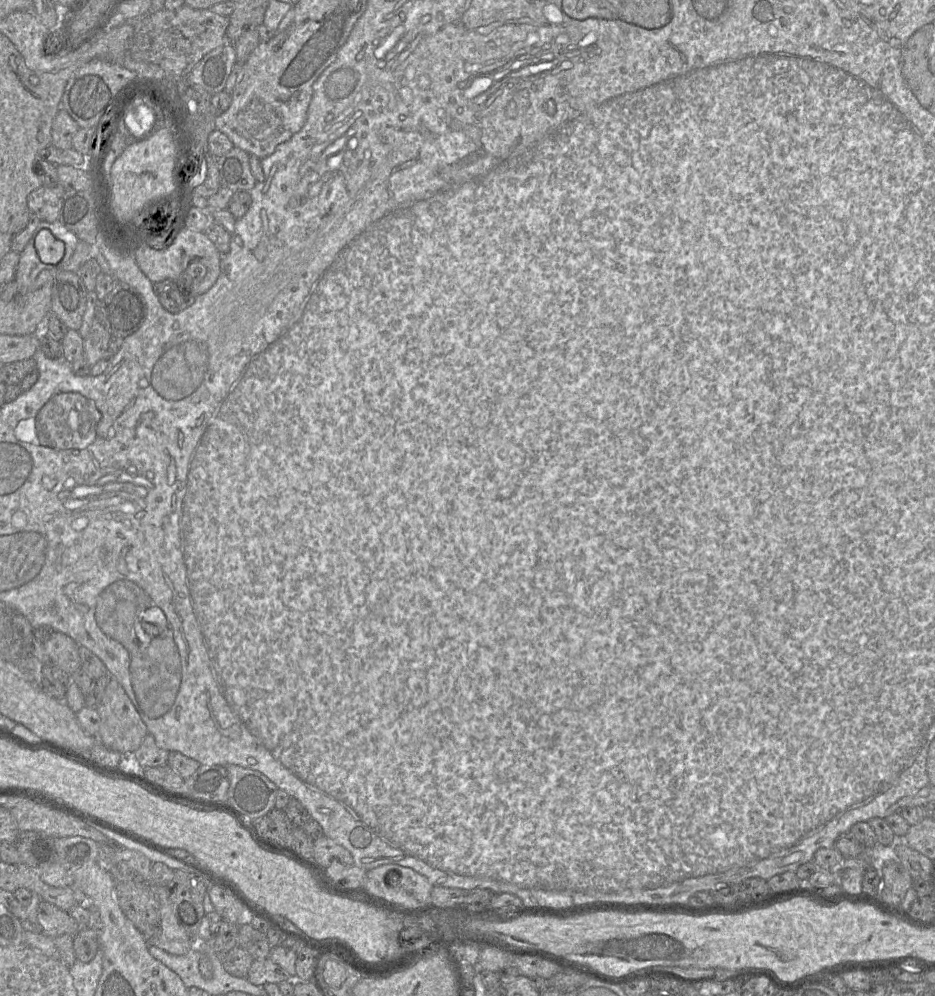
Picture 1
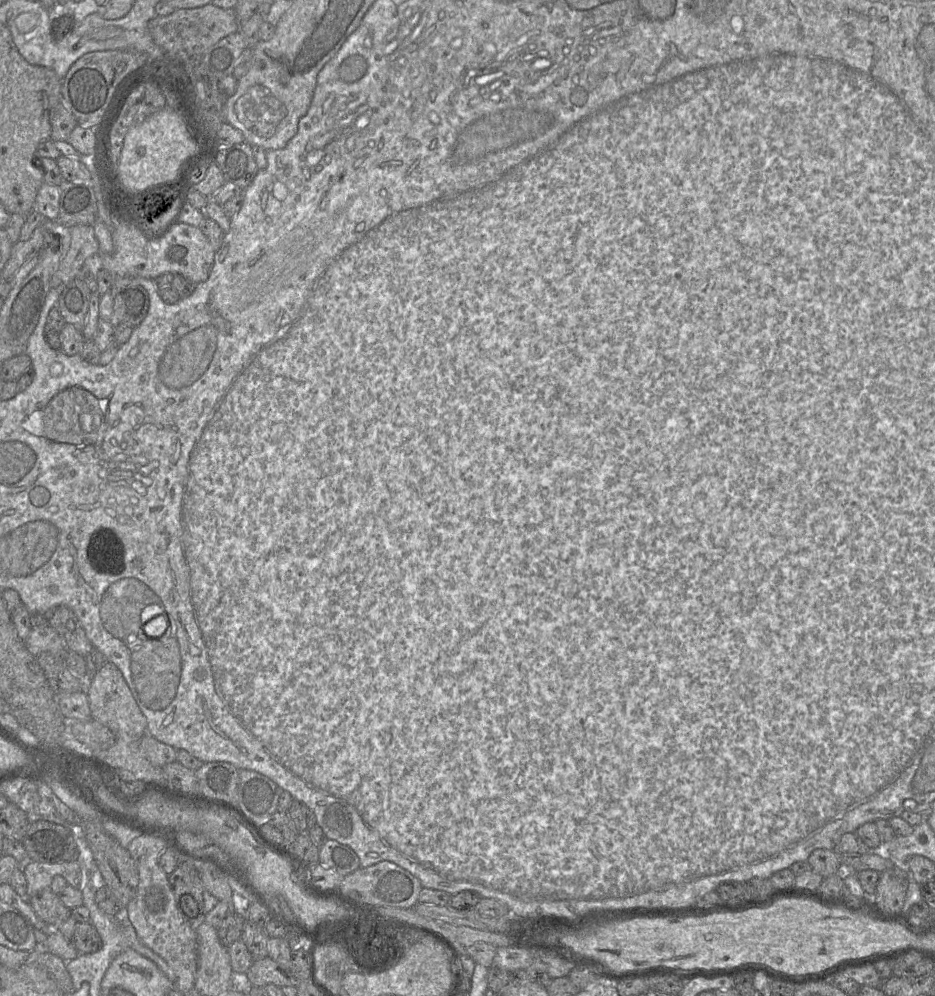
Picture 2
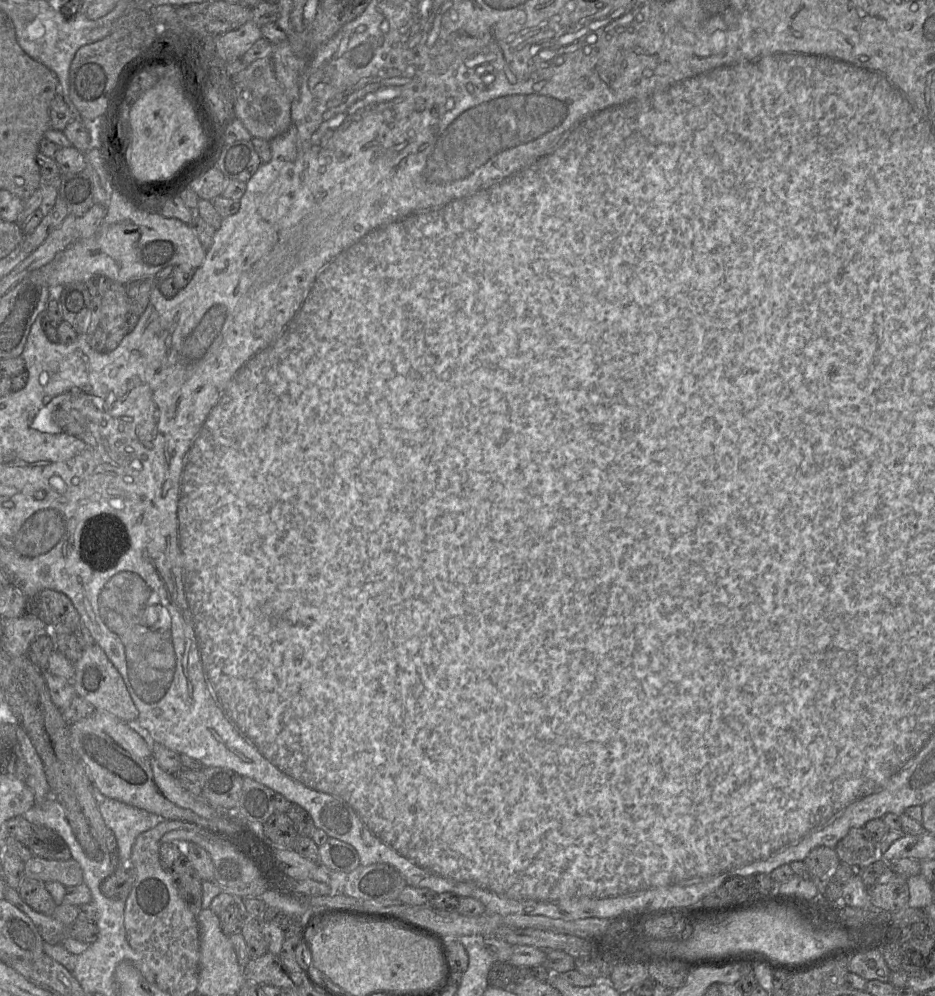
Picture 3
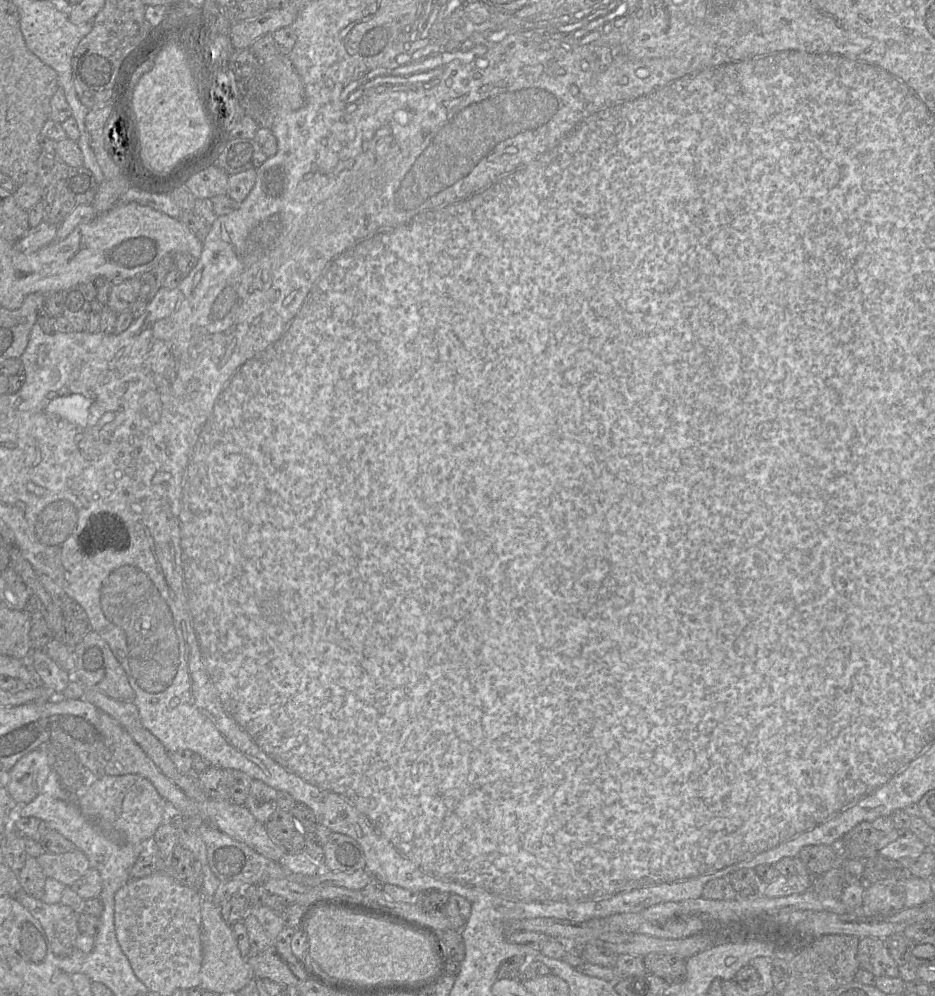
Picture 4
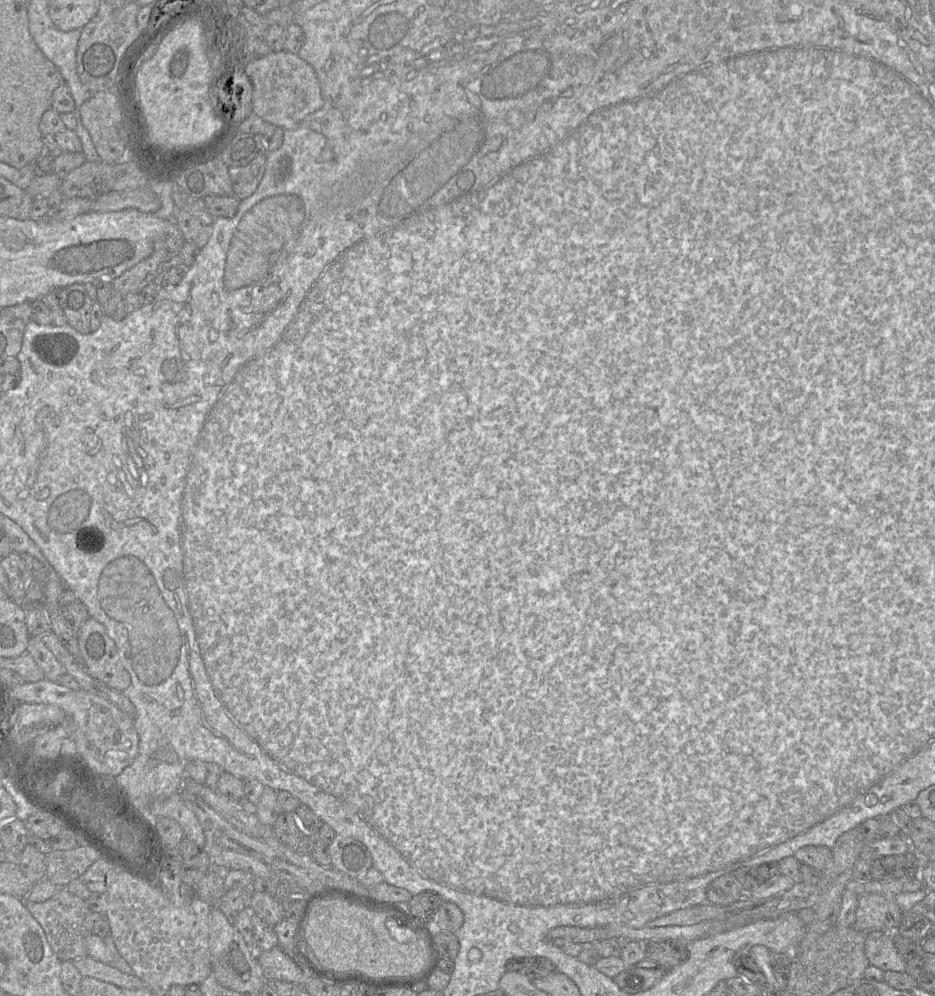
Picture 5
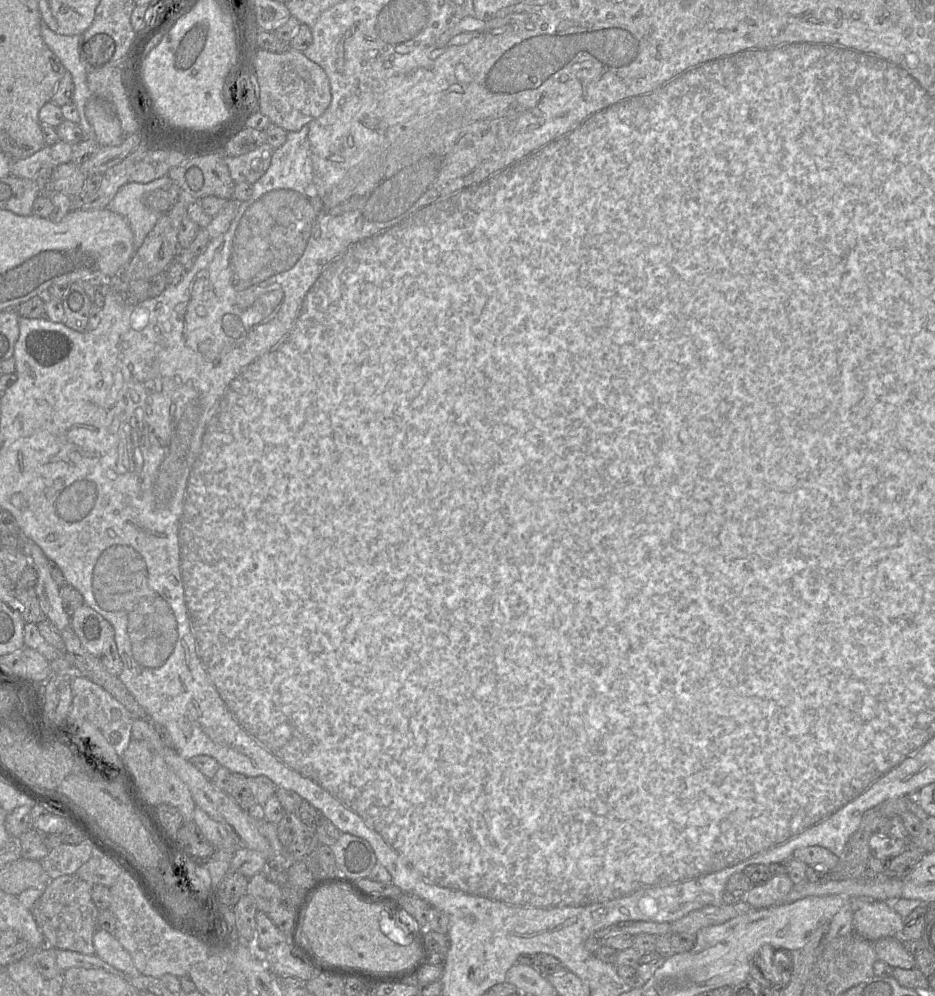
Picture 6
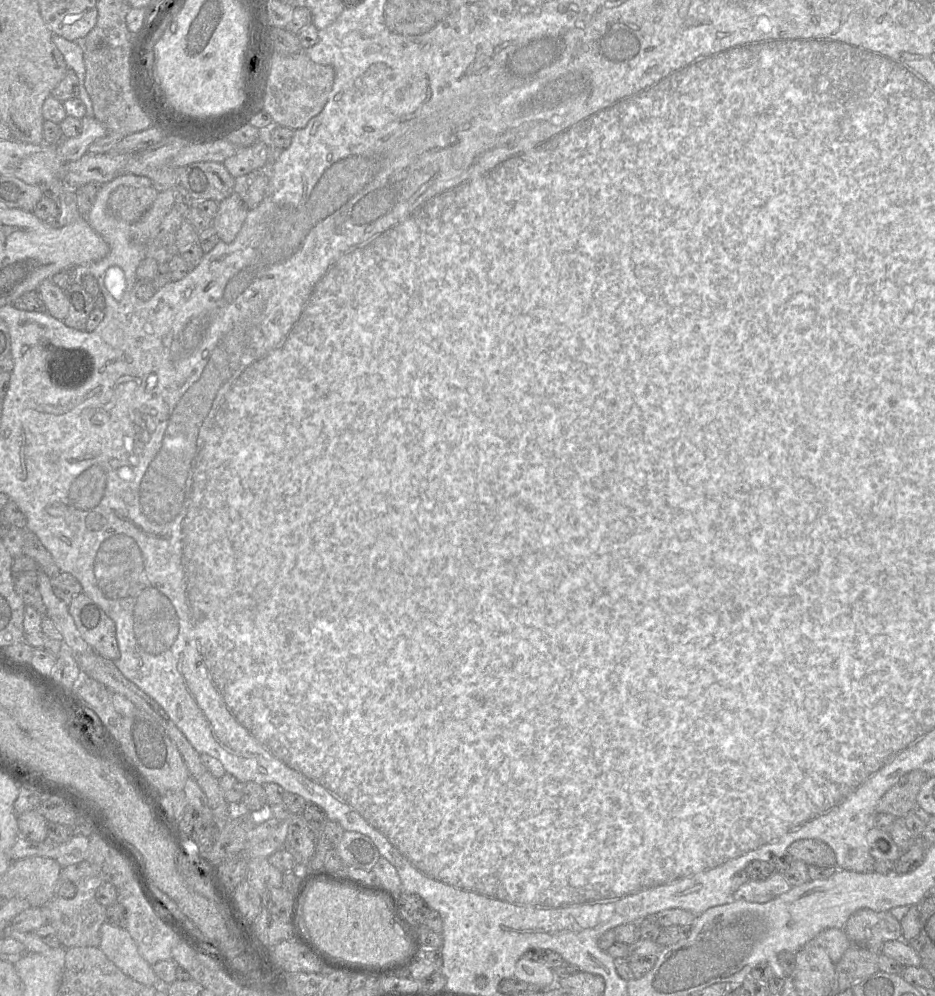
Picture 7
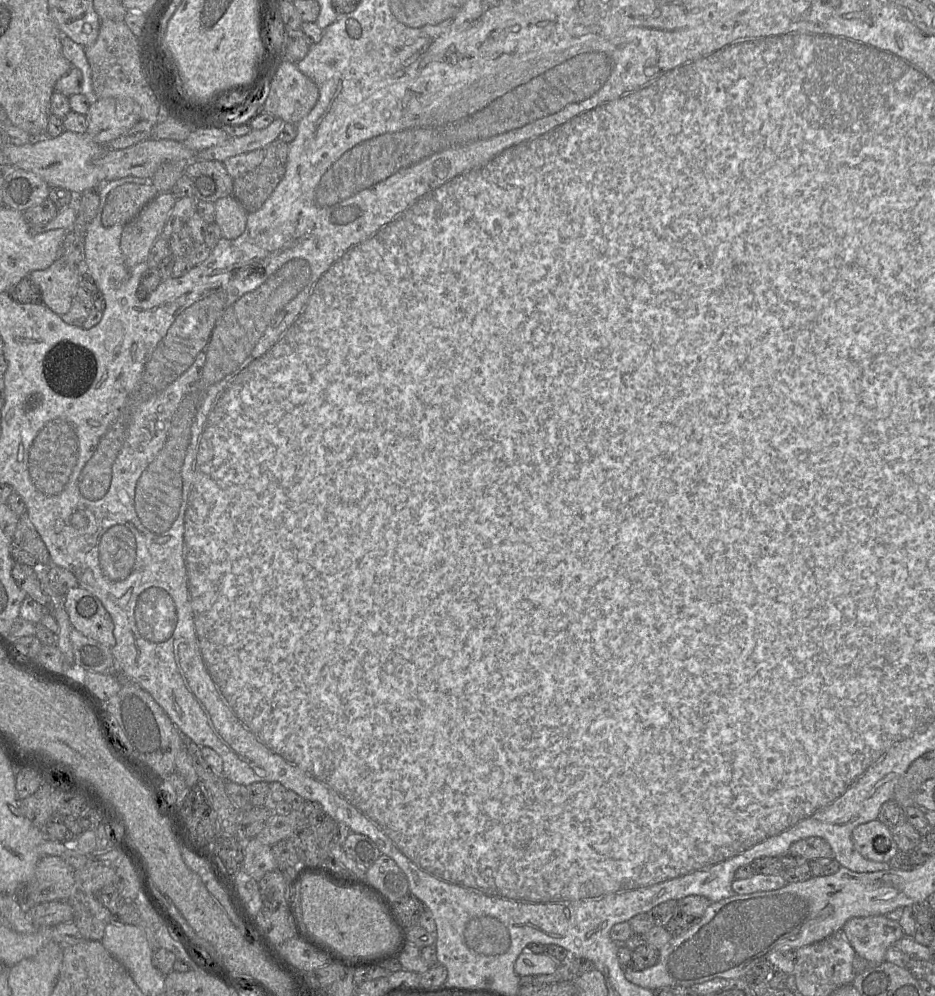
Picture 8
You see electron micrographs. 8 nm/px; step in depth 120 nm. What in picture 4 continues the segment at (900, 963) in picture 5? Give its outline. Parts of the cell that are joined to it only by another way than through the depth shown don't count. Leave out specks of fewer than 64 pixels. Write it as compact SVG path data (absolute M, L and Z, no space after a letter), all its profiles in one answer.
M859 938L857 948L859 968L875 977L898 977L898 965L887 951L884 939Z

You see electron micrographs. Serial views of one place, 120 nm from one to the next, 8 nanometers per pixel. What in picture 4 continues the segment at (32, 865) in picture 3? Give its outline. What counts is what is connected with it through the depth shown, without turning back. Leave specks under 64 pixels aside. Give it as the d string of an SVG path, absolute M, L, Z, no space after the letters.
M77 848L63 854L45 852L36 859L46 877L61 882L65 887L72 885L90 869L87 856Z

